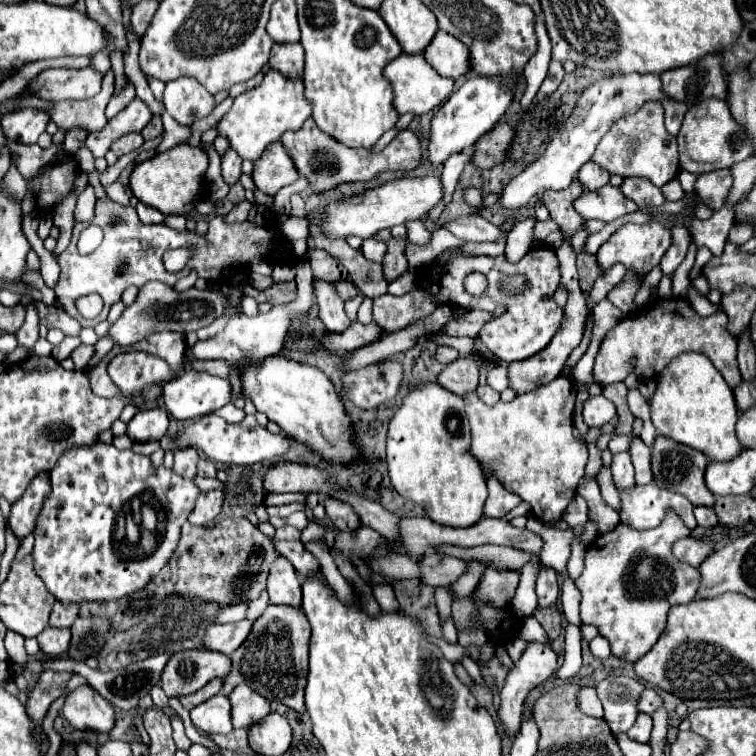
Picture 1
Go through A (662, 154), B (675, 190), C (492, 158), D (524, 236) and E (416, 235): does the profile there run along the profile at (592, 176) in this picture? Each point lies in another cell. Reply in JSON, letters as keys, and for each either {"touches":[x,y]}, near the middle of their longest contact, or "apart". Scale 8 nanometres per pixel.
{"A":{"touches":[601,166]},"B":"apart","C":"apart","D":"apart","E":"apart"}

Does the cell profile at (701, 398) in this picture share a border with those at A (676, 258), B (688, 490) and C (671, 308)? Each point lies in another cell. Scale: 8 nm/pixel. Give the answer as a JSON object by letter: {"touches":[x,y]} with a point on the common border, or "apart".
{"A":"apart","B":{"touches":[684,444]},"C":{"touches":[708,359]}}

